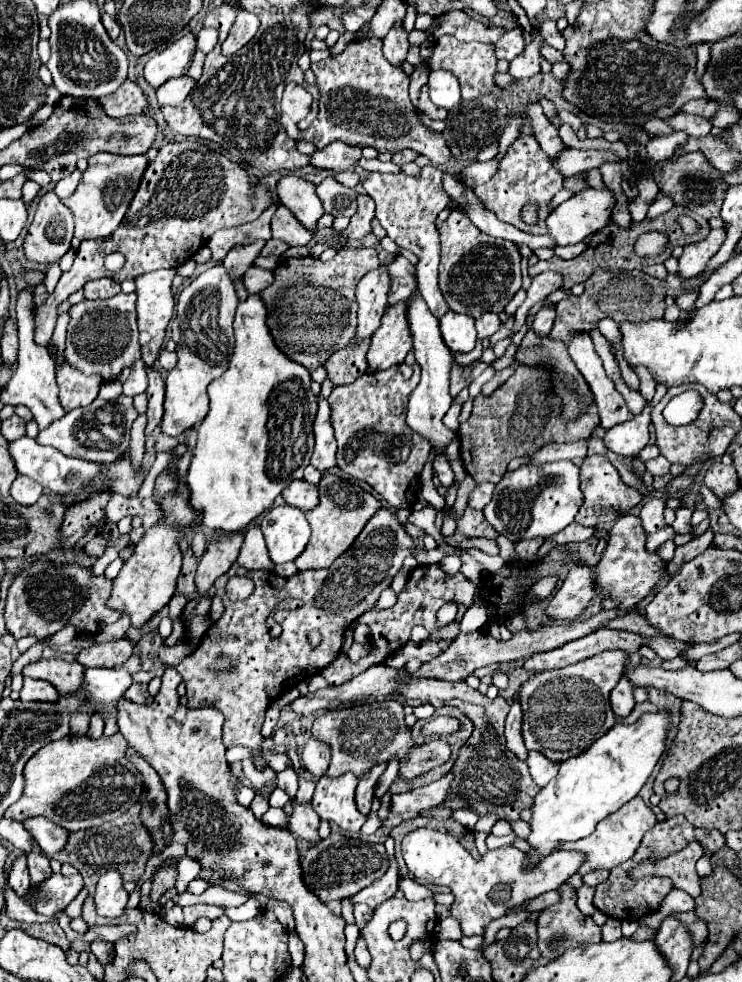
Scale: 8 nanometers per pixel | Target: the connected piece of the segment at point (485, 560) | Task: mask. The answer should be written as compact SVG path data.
M476 548L464 549L463 553L471 555L473 559L482 563L489 573L497 574L500 571L500 567L502 567L502 563L505 563L505 560L500 555L490 556Z

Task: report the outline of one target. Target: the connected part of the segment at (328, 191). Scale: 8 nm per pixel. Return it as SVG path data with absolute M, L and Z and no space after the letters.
M332 175L316 187L316 195L324 205L324 211L334 217L352 217L356 211L356 191L340 185Z

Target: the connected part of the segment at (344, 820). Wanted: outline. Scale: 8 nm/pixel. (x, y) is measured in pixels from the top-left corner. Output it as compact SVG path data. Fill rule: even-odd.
M348 771L340 777L324 775L316 783L312 809L318 813L320 819L332 821L340 829L360 831L366 817L356 809L354 791L356 791L356 775L354 773Z

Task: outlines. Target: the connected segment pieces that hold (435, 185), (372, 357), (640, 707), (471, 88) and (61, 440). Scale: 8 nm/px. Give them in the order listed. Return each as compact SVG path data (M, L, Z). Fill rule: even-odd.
M426 165L420 171L420 177L412 177L406 173L370 173L362 187L376 203L376 219L386 229L388 237L394 239L400 247L410 249L418 255L416 277L418 291L430 311L440 317L448 311L448 305L438 287L438 263L440 263L440 235L436 229L438 213L450 207L450 197L442 187L442 171L434 165Z
M400 301L386 309L382 325L372 335L368 351L368 367L372 371L390 369L404 361L412 349L412 333L408 323L408 301Z
M650 701L636 703L636 707L634 707L634 709L632 709L632 713L628 715L628 719L626 719L626 717L616 717L616 719L618 719L618 723L634 723L642 713L646 712L656 712L656 707L652 707L652 703L650 703Z
M444 35L438 41L434 41L428 67L432 71L444 69L444 71L454 73L460 81L460 87L462 87L462 99L478 99L482 95L492 95L492 93L500 91L500 87L494 81L496 63L498 63L498 59L494 55L494 45L480 42L466 43L458 41L454 35Z
M120 395L114 401L104 401L104 399L94 399L92 405L78 407L68 411L62 419L52 423L48 429L42 429L36 441L40 445L50 445L62 451L68 457L80 457L88 461L98 461L98 463L112 463L120 457L120 451L124 453L130 443L130 427L134 419L138 417L132 397ZM124 437L124 443L122 443Z

